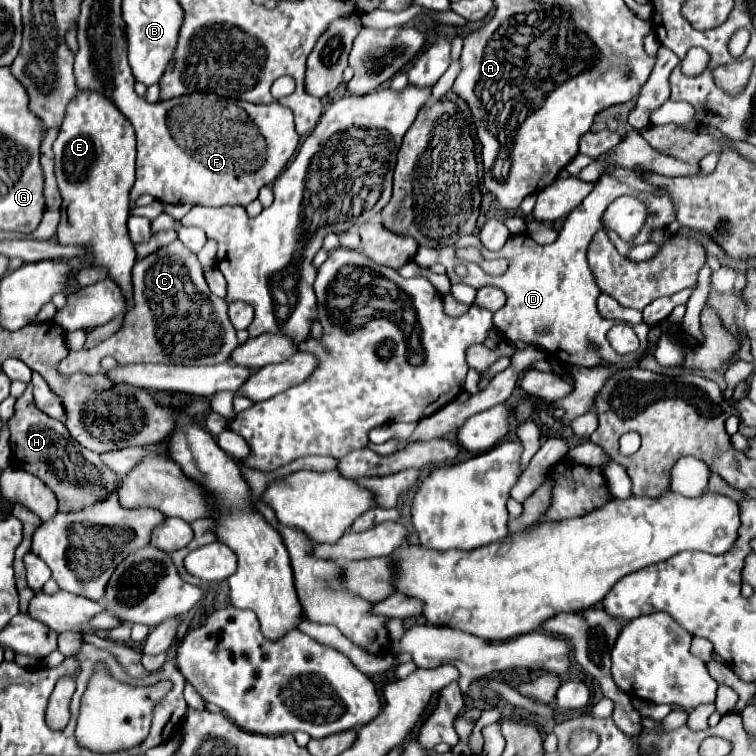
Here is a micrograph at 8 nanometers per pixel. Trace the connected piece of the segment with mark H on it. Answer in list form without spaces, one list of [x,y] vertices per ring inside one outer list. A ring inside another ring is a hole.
[[[30,386],[16,400],[16,414],[10,420],[10,448],[14,456],[12,466],[38,476],[56,494],[62,512],[88,508],[118,492],[120,476],[112,472],[96,452],[86,450],[78,442],[74,442],[60,420],[40,412],[34,404]],[[82,452],[86,456],[82,456]]]

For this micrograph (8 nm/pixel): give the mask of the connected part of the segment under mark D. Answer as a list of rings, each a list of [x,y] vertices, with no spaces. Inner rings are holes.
[[[608,168],[594,184],[592,192],[580,202],[578,208],[574,208],[574,212],[566,218],[566,224],[560,232],[560,236],[556,238],[556,242],[552,244],[536,244],[536,242],[526,233],[512,234],[508,238],[502,250],[498,252],[490,252],[482,246],[478,234],[470,234],[470,236],[462,236],[454,246],[450,248],[420,248],[414,262],[420,266],[432,266],[432,256],[442,258],[442,264],[446,266],[446,274],[450,278],[452,284],[456,282],[464,282],[468,286],[474,288],[482,288],[482,286],[496,286],[506,290],[508,302],[502,310],[494,312],[494,326],[496,330],[510,342],[522,342],[522,344],[530,344],[530,346],[538,346],[542,350],[546,350],[550,356],[554,356],[558,362],[570,366],[570,364],[578,364],[578,366],[598,366],[600,362],[620,362],[624,360],[624,356],[616,354],[616,350],[610,346],[606,334],[608,330],[618,324],[618,320],[606,320],[598,314],[596,310],[596,300],[602,294],[594,274],[588,266],[586,260],[586,252],[590,246],[590,240],[594,238],[594,234],[598,230],[604,230],[602,224],[602,214],[606,212],[608,204],[614,202],[618,196],[636,196],[642,202],[646,202],[648,206],[648,218],[646,224],[642,228],[642,232],[636,236],[636,242],[624,242],[616,232],[606,230],[606,234],[610,236],[610,240],[614,242],[616,250],[630,258],[630,250],[638,244],[646,244],[650,242],[650,236],[654,230],[662,228],[666,230],[666,226],[676,220],[676,206],[670,198],[670,194],[666,194],[660,188],[650,186],[648,182],[642,180],[644,170],[640,168]],[[462,246],[476,246],[480,248],[484,258],[508,258],[510,260],[510,268],[499,276],[491,276],[486,274],[478,264],[472,262],[460,262],[466,264],[468,274],[464,278],[460,278],[454,268],[458,266],[456,260],[456,250]],[[538,330],[546,330],[546,334],[538,334]]]

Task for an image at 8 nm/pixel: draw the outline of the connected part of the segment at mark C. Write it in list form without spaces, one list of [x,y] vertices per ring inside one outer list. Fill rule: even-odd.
[[[180,240],[164,246],[158,254],[150,254],[150,258],[136,260],[132,270],[132,286],[134,308],[128,310],[122,330],[96,348],[70,352],[70,356],[60,364],[64,374],[74,374],[78,370],[87,374],[98,373],[104,356],[116,358],[122,366],[138,362],[182,366],[220,364],[228,362],[230,354],[240,346],[236,330],[230,326],[226,314],[226,302],[210,292],[198,256],[182,246]]]

